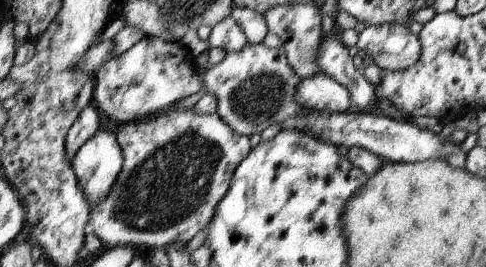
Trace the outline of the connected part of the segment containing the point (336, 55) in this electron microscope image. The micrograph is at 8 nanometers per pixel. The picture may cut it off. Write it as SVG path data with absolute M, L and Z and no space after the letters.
M336 31L329 39L323 39L317 62L322 72L334 81L340 82L351 93L351 103L358 107L360 112L378 108L375 85L364 78L362 71L354 68L348 48L342 45L341 31Z

